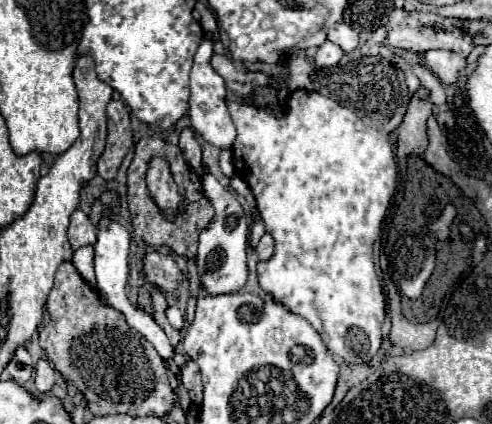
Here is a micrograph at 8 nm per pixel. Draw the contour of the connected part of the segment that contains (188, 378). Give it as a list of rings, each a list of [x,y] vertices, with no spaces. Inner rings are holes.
[[[187,360],[185,368],[181,368],[181,380],[183,380],[183,386],[189,390],[191,400],[199,406],[203,400],[203,384],[201,384],[199,366],[193,360]]]

